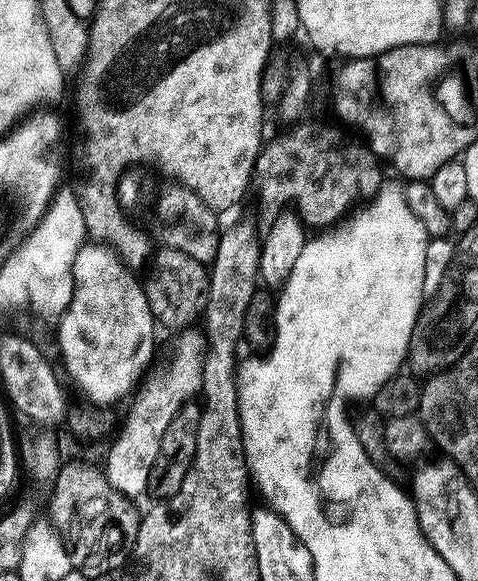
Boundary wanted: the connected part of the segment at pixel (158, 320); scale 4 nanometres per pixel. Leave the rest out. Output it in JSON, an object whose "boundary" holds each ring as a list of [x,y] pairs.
{"boundary":[[[175,246],[162,249],[152,260],[148,280],[146,276],[143,281],[146,302],[150,306],[153,321],[161,329],[178,328],[177,330],[187,329],[196,319],[199,321],[205,315],[209,299],[209,275],[209,269],[190,254],[181,252]]]}

